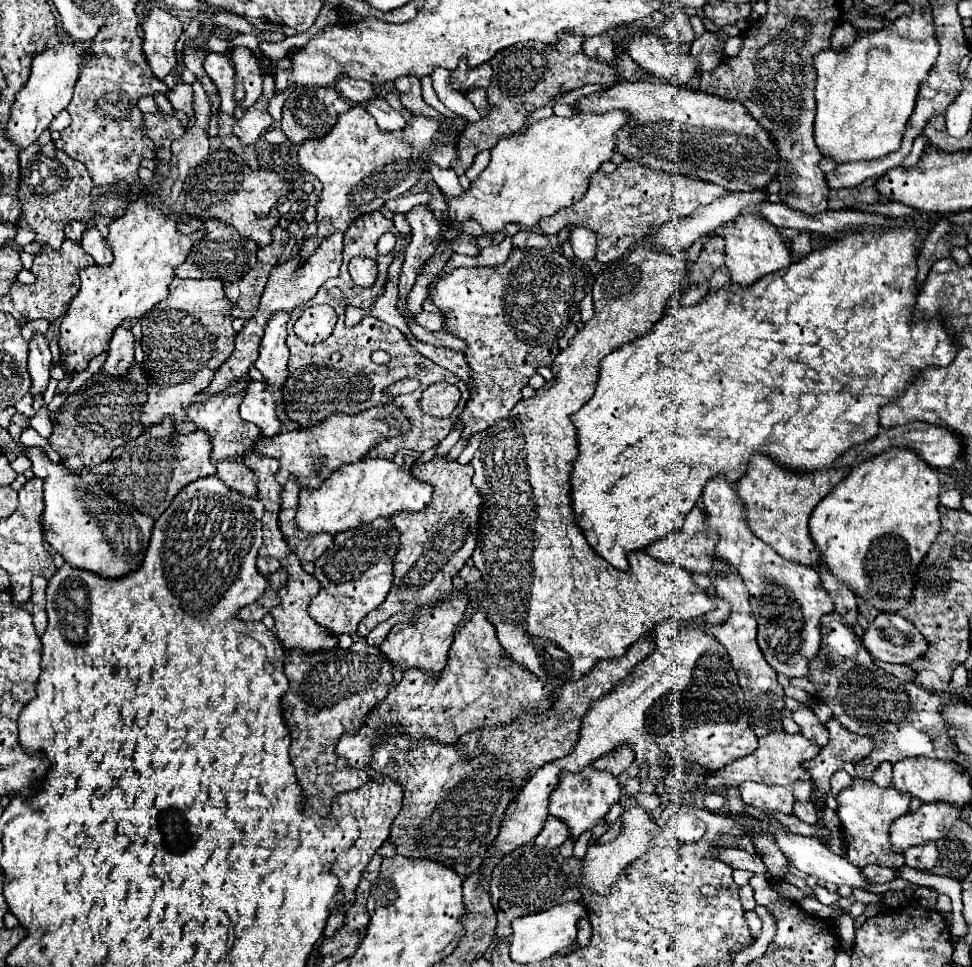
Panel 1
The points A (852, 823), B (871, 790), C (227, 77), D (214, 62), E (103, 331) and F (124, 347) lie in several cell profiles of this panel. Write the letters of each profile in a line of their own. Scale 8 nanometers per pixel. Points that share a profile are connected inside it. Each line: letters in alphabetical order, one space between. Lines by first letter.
A B
C D
E
F

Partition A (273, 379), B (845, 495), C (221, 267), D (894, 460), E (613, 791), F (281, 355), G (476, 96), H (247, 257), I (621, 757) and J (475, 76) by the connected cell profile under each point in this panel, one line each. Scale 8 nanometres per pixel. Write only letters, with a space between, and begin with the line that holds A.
A F
B D
C H
E
G
I
J

